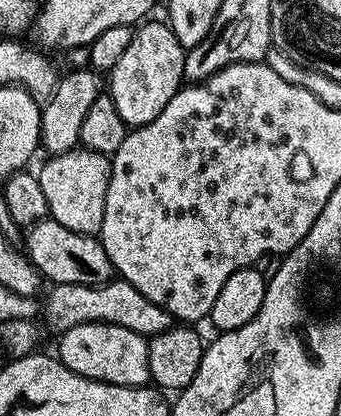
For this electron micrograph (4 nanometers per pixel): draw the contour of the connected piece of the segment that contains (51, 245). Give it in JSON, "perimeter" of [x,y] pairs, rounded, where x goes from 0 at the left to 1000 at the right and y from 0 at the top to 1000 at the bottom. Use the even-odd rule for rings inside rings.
{"perimeter":[[[147,522],[88,538],[73,565],[73,611],[129,673],[167,680],[308,680],[328,668],[331,644],[299,582],[276,565],[214,560]]]}

